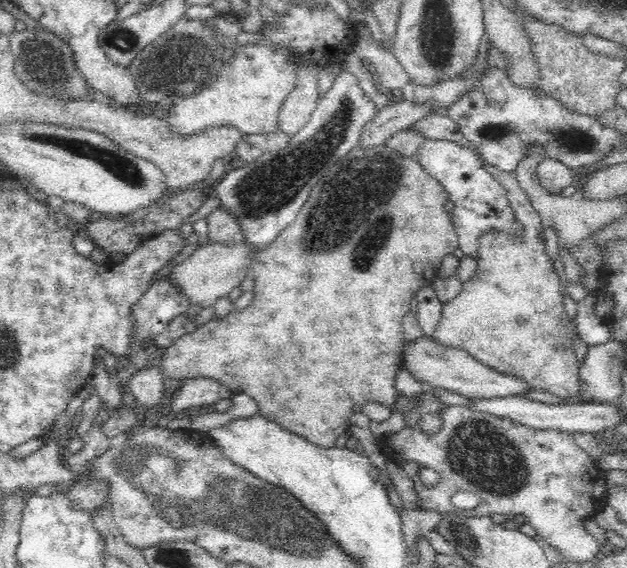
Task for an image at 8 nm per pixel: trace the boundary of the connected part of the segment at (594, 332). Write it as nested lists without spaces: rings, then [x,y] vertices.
[[[586,296],[577,302],[577,315],[574,318],[574,327],[577,335],[589,346],[604,344],[611,340],[610,327],[606,320],[594,313],[597,299],[594,296]]]

